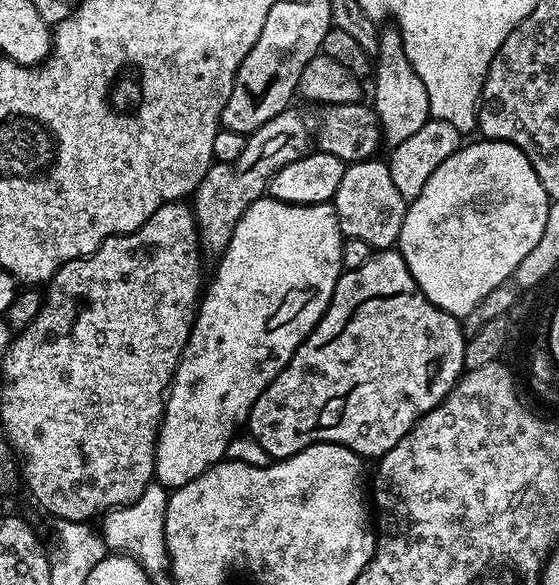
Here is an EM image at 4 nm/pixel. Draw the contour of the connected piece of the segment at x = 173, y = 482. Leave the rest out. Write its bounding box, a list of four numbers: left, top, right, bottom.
[157,197,343,489]

